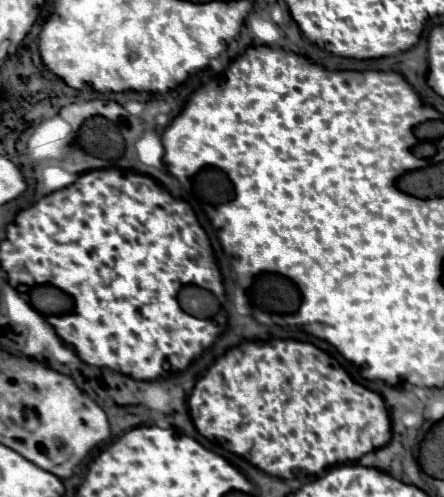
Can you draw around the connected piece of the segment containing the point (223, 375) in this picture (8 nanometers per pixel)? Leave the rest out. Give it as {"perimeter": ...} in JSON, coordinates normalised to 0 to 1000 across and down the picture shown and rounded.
{"perimeter":[[[622,682],[617,694],[554,686],[514,702],[468,751],[441,767],[423,799],[423,827],[450,875],[640,968],[671,956],[712,956],[752,932],[806,928],[815,915],[878,887],[878,839],[860,799],[797,771],[788,755],[716,698],[658,682]]]}

